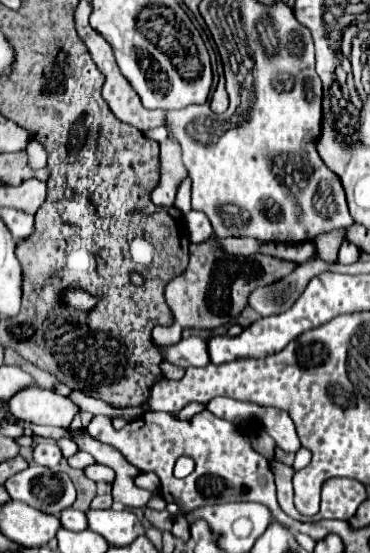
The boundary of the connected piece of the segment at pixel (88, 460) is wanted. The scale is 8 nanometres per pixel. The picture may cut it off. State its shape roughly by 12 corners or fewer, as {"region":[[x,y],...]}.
{"region":[[77,451],[67,461],[75,469],[95,463],[89,453]]}

